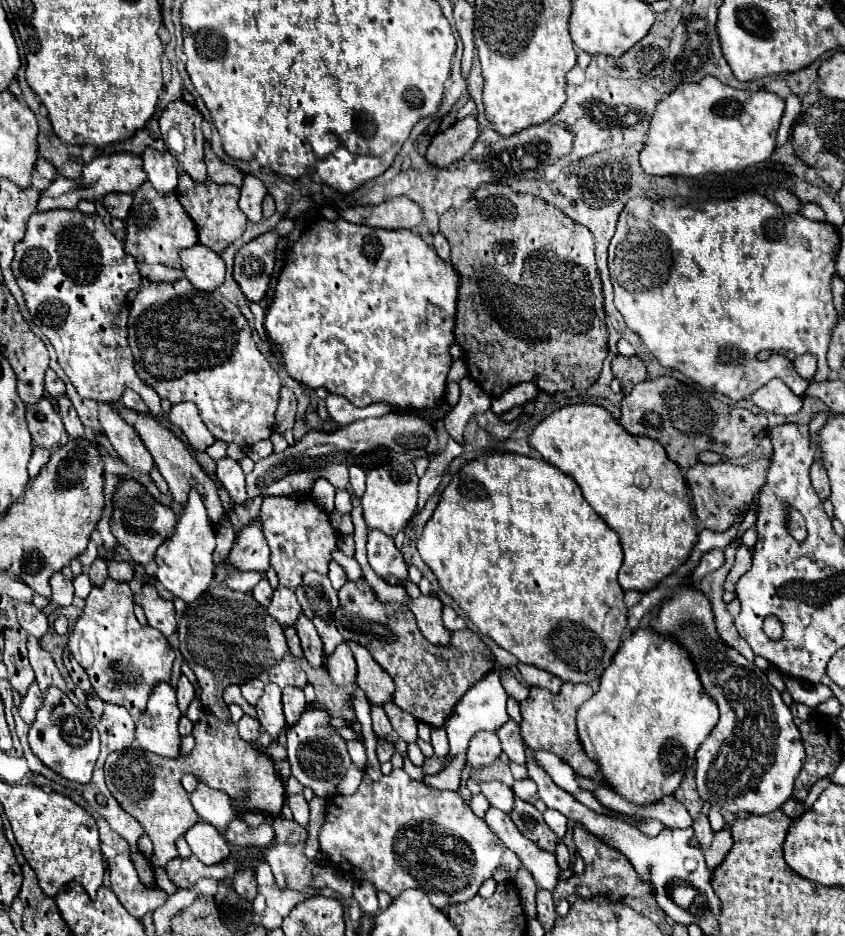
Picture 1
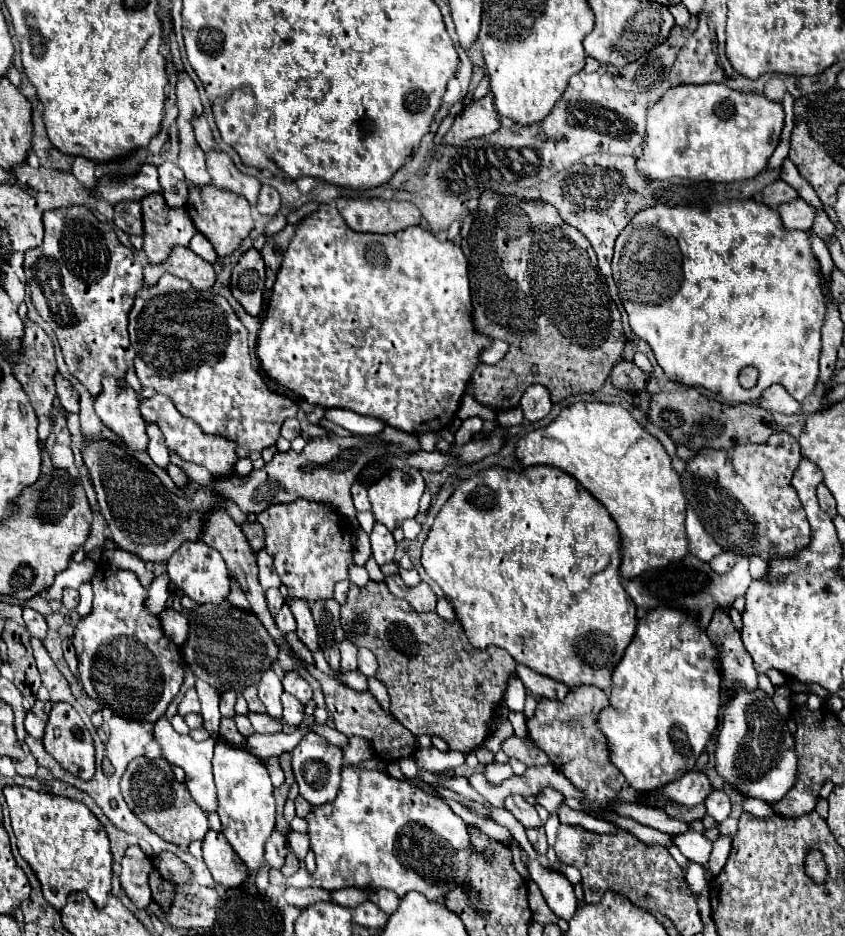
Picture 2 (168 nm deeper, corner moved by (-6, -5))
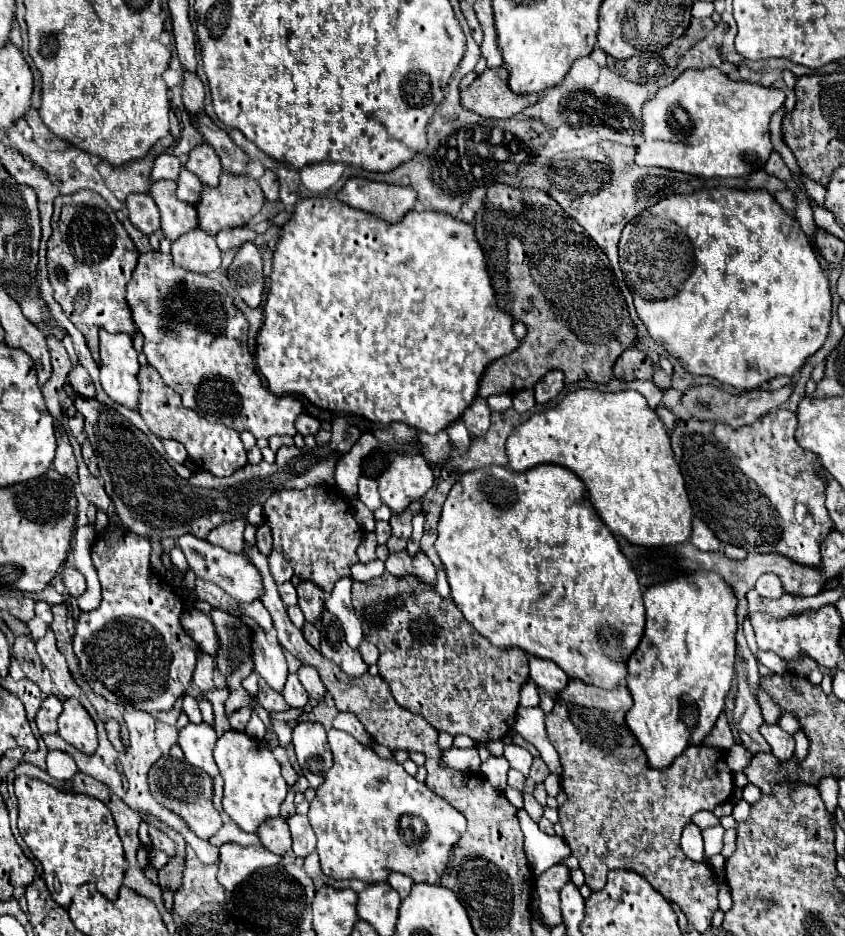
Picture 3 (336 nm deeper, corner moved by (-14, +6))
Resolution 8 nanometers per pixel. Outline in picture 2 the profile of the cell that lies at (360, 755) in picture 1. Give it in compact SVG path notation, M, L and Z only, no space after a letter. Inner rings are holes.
M314 725L312 731L318 733L318 735L322 735L328 743L332 743L332 745L336 745L336 747L340 747L340 749L346 749L348 743L350 743L340 731L336 731L336 729L328 727L328 725Z

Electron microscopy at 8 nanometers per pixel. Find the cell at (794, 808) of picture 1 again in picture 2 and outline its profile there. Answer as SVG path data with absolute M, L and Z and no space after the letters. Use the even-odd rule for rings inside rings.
M745 798L742 802L742 808L744 812L748 812L756 817L776 815L776 811L774 811L766 802L756 798Z

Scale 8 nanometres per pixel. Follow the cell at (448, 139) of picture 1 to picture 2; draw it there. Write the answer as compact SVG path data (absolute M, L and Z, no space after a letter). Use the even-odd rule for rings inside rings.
M488 93L488 95L486 95L484 99L480 99L480 101L468 103L468 105L460 111L460 115L456 115L454 125L450 127L450 131L446 133L446 137L444 137L442 143L462 147L462 145L466 143L466 139L490 135L494 129L500 127L496 115L498 115L498 111L496 111L496 107L494 107L492 93Z

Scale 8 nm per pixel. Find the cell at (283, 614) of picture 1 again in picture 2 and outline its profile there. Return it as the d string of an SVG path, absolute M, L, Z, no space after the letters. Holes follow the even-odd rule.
M288 603L282 605L282 609L280 609L280 613L274 617L274 621L276 621L276 625L278 625L278 629L280 629L282 633L296 631L296 623L294 623L294 617L292 617L292 611L290 611Z

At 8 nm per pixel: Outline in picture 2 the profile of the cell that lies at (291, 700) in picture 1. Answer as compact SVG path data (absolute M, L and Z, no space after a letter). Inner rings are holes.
M290 693L282 695L282 705L284 705L284 723L290 727L298 727L300 721L304 719L304 705Z

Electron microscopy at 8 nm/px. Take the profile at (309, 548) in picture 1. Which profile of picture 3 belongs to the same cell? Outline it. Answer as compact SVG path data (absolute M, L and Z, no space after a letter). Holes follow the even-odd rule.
M310 486L304 490L282 490L264 502L266 524L272 528L274 550L282 552L292 564L294 574L302 580L312 580L326 594L334 584L350 576L350 568L358 562L356 548L364 536L362 526L352 516L352 506L342 494L334 494L324 486Z

